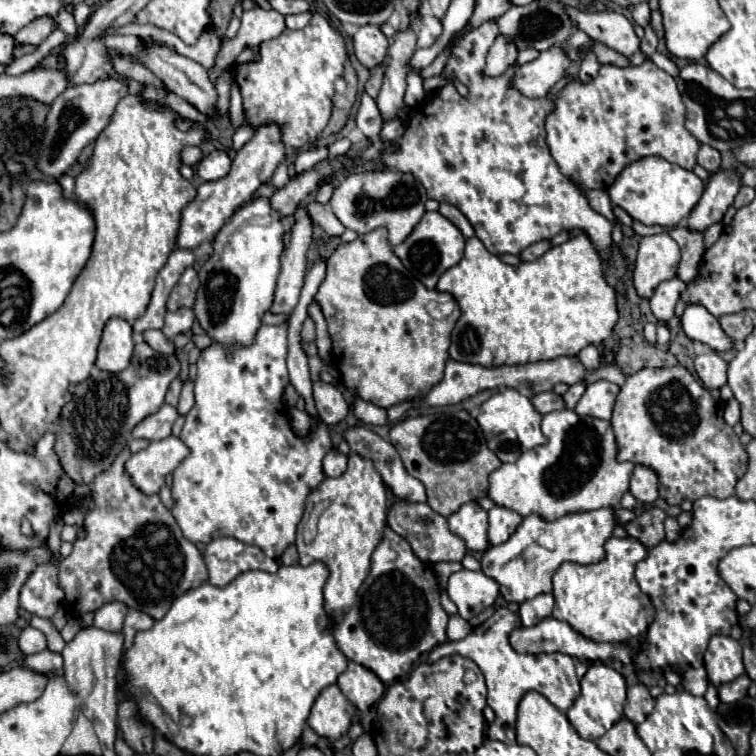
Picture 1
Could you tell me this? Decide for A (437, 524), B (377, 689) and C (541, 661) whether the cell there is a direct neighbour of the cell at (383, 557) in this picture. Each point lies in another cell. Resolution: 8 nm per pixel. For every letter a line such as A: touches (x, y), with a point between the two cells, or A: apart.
A: touches (408, 545)
B: touches (370, 669)
C: touches (434, 647)

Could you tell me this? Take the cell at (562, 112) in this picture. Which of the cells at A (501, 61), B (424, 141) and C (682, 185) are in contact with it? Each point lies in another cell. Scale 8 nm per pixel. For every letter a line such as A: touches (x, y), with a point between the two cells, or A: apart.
A: apart
B: touches (550, 152)
C: touches (645, 157)

